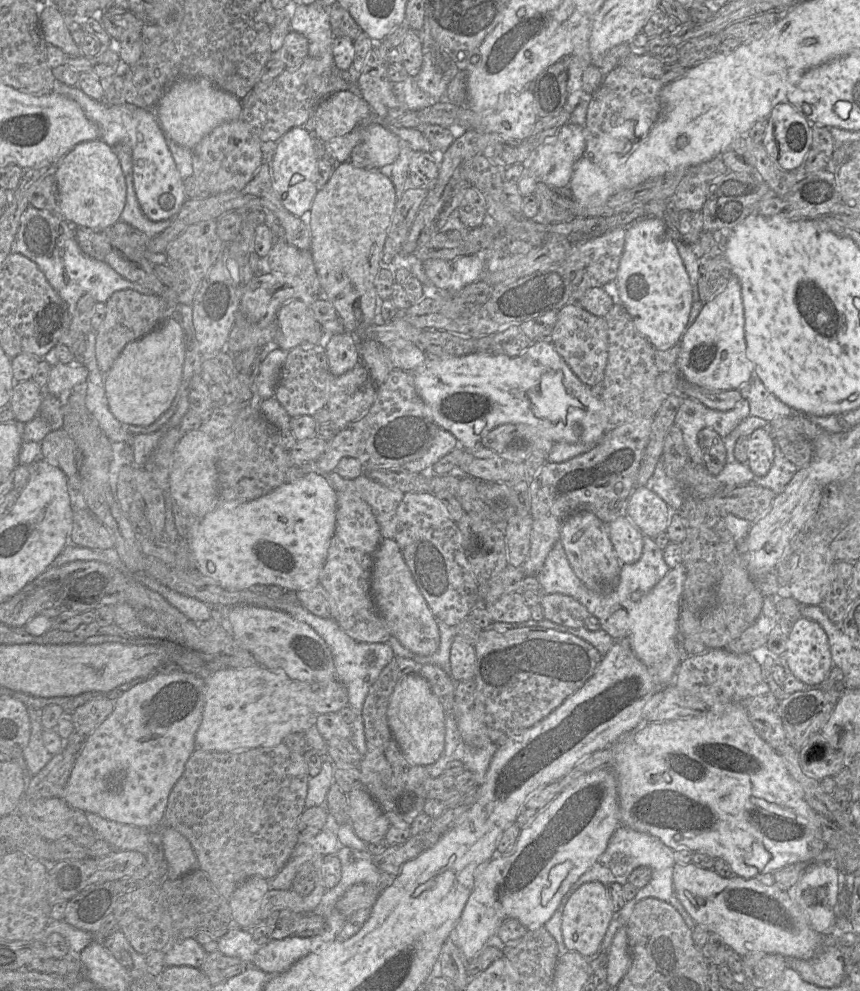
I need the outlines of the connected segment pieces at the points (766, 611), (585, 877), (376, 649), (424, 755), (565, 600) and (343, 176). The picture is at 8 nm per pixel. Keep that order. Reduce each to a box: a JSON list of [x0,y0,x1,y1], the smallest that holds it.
[[724,595,778,653],[560,824,697,958],[282,604,395,756],[387,674,445,766],[540,594,590,628],[307,161,395,334]]

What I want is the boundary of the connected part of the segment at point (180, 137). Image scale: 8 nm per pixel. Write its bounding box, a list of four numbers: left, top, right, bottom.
[151,78,243,150]

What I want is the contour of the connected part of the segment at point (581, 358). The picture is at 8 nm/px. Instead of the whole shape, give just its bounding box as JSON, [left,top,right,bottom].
[549,303,608,386]

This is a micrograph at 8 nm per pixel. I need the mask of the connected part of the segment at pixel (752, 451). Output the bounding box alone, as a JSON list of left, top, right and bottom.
[747,426,774,476]

